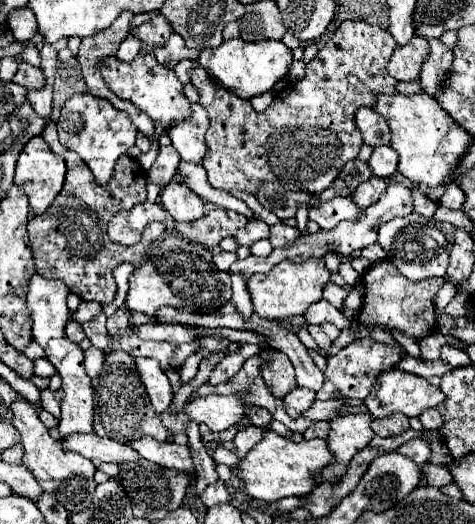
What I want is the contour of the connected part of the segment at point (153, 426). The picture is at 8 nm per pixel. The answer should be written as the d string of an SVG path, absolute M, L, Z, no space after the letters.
M111 350L105 356L105 364L99 376L93 378L91 386L95 398L95 420L93 420L95 434L119 442L129 442L133 438L141 438L147 434L159 442L165 440L167 428L159 424L159 416L151 408L151 400L143 388L143 382L139 380L139 372L135 368L133 356L129 356L123 350Z

